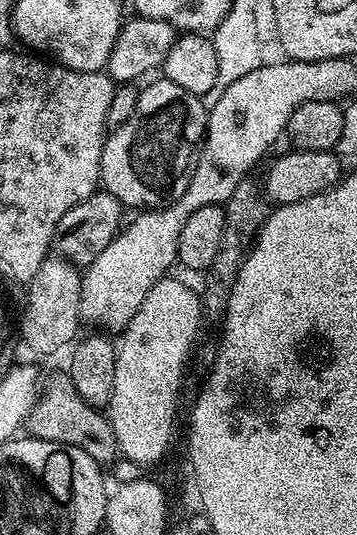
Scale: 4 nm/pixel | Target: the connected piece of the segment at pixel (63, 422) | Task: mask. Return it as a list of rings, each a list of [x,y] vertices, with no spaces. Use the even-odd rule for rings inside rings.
[[[63,372],[60,378],[51,382],[51,387],[44,389],[35,401],[31,415],[27,417],[25,430],[32,438],[41,440],[53,440],[57,444],[69,444],[81,448],[81,452],[89,452],[93,460],[100,464],[108,464],[119,454],[119,445],[113,436],[111,419],[102,409],[89,405],[73,388],[73,380],[70,373]]]

